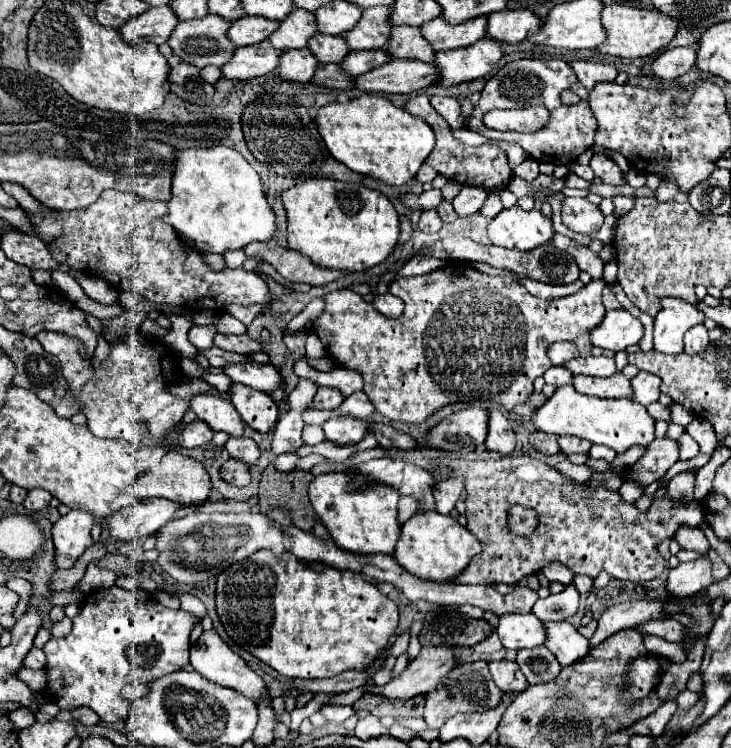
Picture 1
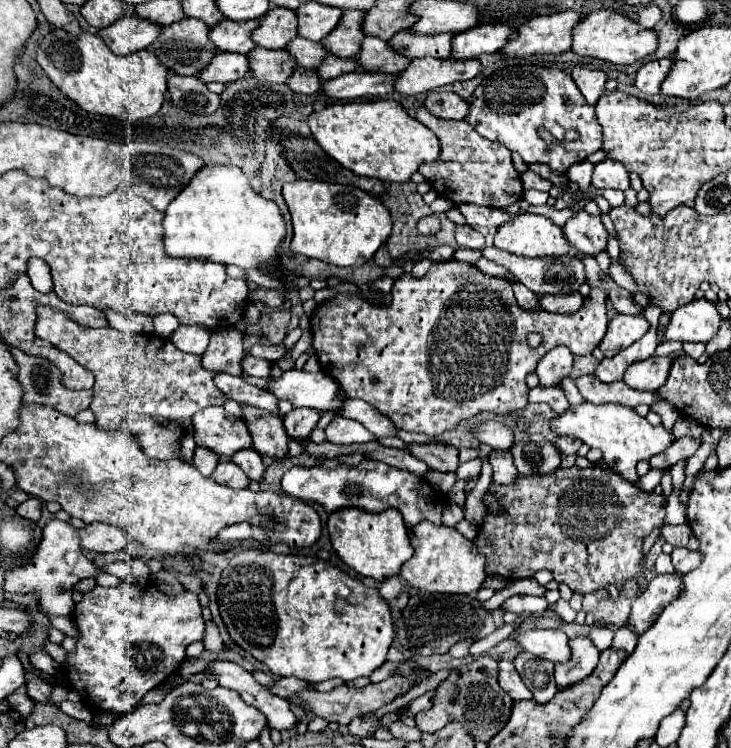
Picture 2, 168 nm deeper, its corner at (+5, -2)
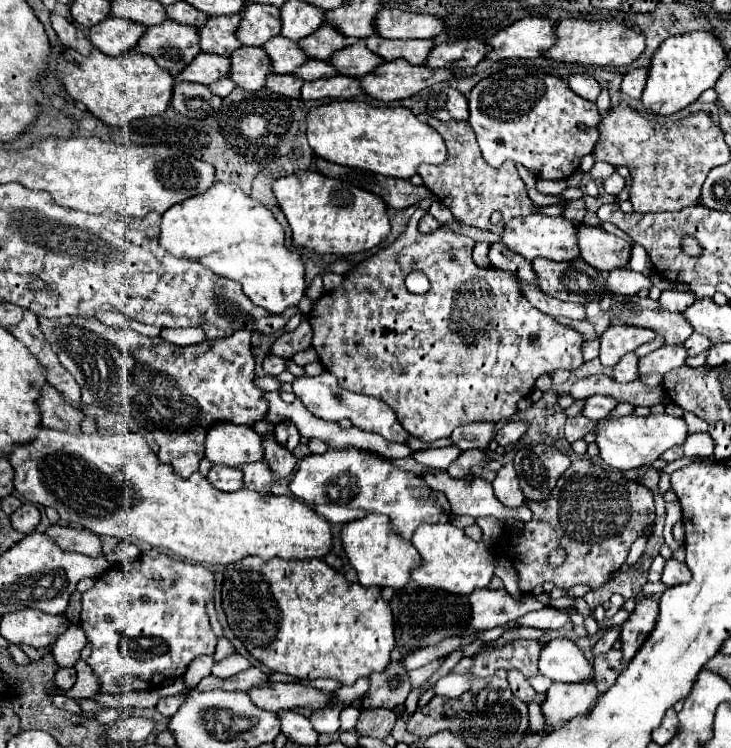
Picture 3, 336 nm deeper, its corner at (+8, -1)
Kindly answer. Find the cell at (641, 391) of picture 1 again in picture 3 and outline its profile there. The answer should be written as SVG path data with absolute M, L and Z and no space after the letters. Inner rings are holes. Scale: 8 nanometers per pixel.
M663 345L657 351L639 359L639 373L641 375L647 375L647 373L665 375L671 369L683 367L685 359L687 359L687 351L683 349L683 345Z

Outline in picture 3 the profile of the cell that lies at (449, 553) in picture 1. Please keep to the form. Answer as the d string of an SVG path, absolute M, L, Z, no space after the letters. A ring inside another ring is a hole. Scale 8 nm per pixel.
M451 523L445 525L421 525L411 543L423 557L423 565L411 573L411 579L419 587L447 589L457 595L471 595L475 589L489 585L493 577L493 553L483 541L469 539L463 529Z

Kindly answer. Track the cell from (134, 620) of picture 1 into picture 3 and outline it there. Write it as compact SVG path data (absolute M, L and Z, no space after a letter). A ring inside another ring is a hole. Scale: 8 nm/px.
M157 549L143 551L139 559L107 569L93 589L83 593L81 627L91 643L91 657L87 665L101 681L101 693L121 695L125 691L157 689L169 677L181 677L189 663L199 655L213 655L217 637L209 625L205 605L213 601L215 579L213 573L195 563L177 561Z

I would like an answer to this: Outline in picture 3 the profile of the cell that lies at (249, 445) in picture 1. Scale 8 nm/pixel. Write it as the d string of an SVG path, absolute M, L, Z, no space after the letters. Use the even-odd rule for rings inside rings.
M257 461L255 465L241 465L239 467L243 471L243 481L245 487L251 491L257 491L261 495L269 495L271 493L271 485L273 485L273 473L267 467L267 463Z

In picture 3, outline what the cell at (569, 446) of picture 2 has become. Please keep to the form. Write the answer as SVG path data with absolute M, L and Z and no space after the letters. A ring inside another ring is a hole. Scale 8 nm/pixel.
M567 417L567 423L565 423L565 439L569 443L585 437L589 431L595 429L595 423L593 419L587 419L587 417Z

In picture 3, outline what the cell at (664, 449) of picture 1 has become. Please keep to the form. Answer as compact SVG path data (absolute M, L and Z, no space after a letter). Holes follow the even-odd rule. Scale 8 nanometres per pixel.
M693 433L687 437L687 441L675 449L669 449L667 453L663 453L665 461L675 461L681 457L709 457L713 455L713 439L709 433Z

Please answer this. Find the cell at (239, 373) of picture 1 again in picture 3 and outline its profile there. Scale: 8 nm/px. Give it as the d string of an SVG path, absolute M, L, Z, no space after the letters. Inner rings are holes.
M323 371L317 377L297 377L293 381L293 391L295 395L303 401L303 405L319 419L325 421L341 421L341 419L349 419L357 429L361 431L369 431L369 433L377 433L381 437L385 437L387 441L397 441L397 443L407 443L409 441L409 433L403 429L403 425L397 421L395 413L391 407L387 407L383 401L369 397L369 395L361 395L361 393L353 393L349 389L339 387L337 379Z

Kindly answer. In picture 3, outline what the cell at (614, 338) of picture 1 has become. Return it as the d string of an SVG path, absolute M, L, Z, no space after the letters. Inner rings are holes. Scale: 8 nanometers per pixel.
M627 325L609 327L601 335L599 359L605 367L615 367L625 353L635 351L639 345L651 341L653 337L655 333L651 333L651 329L639 329L639 327L627 327Z

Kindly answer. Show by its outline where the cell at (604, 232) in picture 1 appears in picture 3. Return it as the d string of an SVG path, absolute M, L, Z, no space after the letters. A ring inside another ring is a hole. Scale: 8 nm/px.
M627 353L627 357L623 357L623 359L619 361L619 365L615 365L613 379L619 381L619 383L629 383L629 381L639 379L637 363L639 363L637 355L635 355L635 353Z

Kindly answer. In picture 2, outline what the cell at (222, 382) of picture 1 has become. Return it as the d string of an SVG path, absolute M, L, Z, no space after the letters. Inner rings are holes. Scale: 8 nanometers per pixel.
M216 374L214 376L214 384L216 388L220 388L220 392L224 392L228 398L236 400L236 402L244 402L244 404L254 404L256 408L264 408L264 410L272 410L278 414L278 406L276 406L276 398L266 392L260 390L248 382L244 382L240 376L232 376L232 374Z

